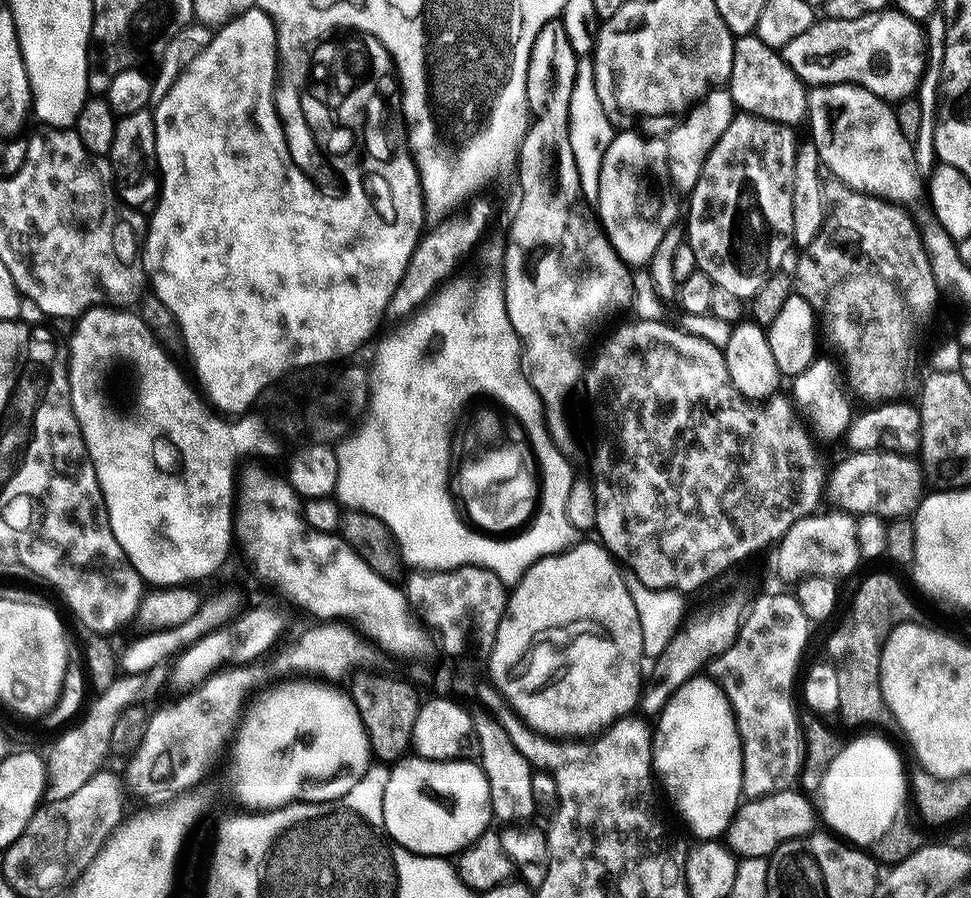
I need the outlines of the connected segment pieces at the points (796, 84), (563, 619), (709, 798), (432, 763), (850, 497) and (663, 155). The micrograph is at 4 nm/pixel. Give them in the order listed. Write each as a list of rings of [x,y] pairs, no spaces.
[[[755,34],[739,37],[734,46],[734,58],[726,90],[732,95],[733,105],[741,113],[773,120],[775,124],[803,125],[808,115],[808,93],[804,81],[790,70],[777,49],[766,46]]]
[[[599,542],[593,544],[573,543],[572,547],[556,552],[553,556],[534,562],[524,571],[524,577],[508,592],[508,604],[502,614],[502,622],[498,622],[498,634],[492,647],[492,652],[486,658],[491,683],[504,695],[508,705],[519,714],[529,728],[543,732],[553,738],[588,738],[625,719],[628,712],[636,704],[640,696],[640,660],[645,659],[642,650],[642,625],[638,622],[638,610],[634,610],[634,598],[630,598],[630,590],[624,581],[625,573],[611,552]]]
[[[704,674],[693,676],[663,702],[660,732],[658,728],[658,734],[652,737],[655,775],[696,838],[716,840],[732,824],[732,796],[739,797],[742,792],[740,735],[734,730],[732,708],[724,698],[723,688]]]
[[[468,758],[458,760],[408,759],[401,759],[389,771],[384,791],[384,825],[392,835],[394,842],[398,842],[406,850],[417,852],[419,856],[448,858],[453,854],[463,852],[481,834],[489,831],[491,824],[488,823],[493,823],[494,820],[492,799],[484,777],[484,769],[480,767],[479,763],[472,761],[471,764]]]
[[[887,450],[852,452],[830,476],[830,500],[837,509],[853,514],[873,512],[885,518],[908,518],[925,499],[926,473],[911,455]]]
[[[620,130],[613,135],[602,160],[600,171],[600,220],[617,257],[628,264],[647,265],[658,242],[677,223],[676,215],[682,208],[676,205],[670,166],[668,165],[667,139],[655,140],[655,135],[641,134],[636,130]]]

